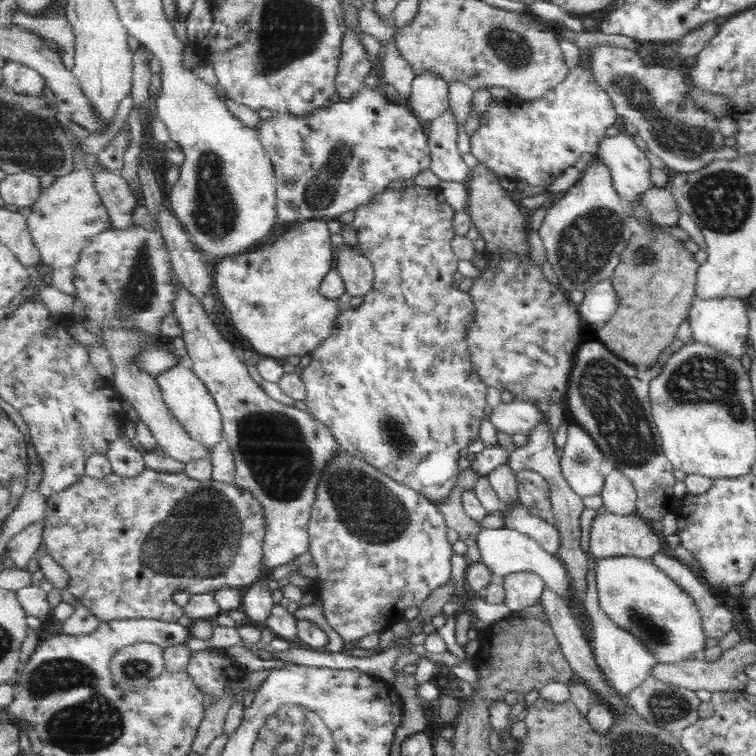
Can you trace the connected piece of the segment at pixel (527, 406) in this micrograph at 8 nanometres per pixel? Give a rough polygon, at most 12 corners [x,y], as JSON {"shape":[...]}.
{"shape":[[501,402],[492,424],[511,436],[526,434],[545,421],[537,405]]}

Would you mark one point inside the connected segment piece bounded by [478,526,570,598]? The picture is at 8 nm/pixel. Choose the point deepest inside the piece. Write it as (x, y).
(505, 551)

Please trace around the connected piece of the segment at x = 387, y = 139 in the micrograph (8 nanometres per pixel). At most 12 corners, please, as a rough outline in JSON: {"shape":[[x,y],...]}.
{"shape":[[379,85],[256,131],[282,222],[335,220],[431,170]]}

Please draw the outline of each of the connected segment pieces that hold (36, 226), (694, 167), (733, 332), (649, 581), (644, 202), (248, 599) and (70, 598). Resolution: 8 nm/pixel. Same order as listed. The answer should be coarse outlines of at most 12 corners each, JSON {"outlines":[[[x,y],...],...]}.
{"outlines":[[[95,171],[41,190],[27,216],[51,284],[76,296],[82,250],[112,225]],[[596,46],[592,77],[668,173],[695,172],[724,137],[686,74]],[[695,297],[690,339],[743,356],[749,313],[738,297]],[[594,558],[595,600],[655,664],[697,659],[701,616],[651,559]],[[666,188],[640,194],[655,226],[673,227],[679,207]],[[265,578],[244,589],[241,609],[267,624],[275,605]],[[59,589],[60,601],[75,607],[62,622],[61,632],[89,635],[99,629],[99,618],[68,589]]]}

